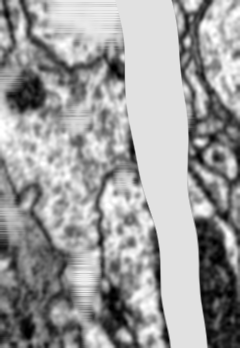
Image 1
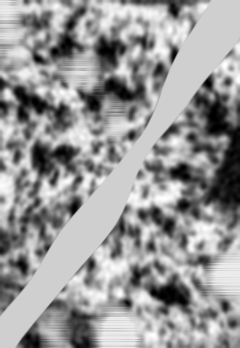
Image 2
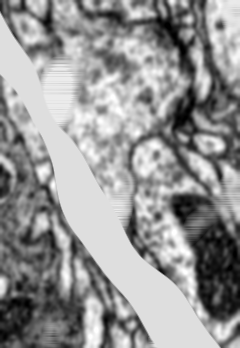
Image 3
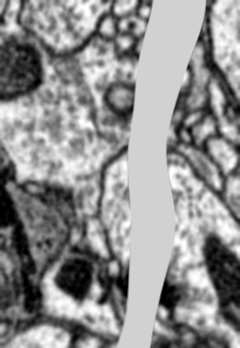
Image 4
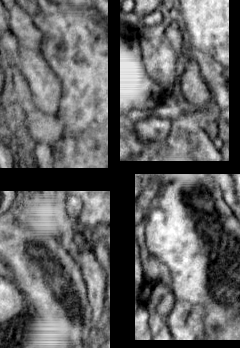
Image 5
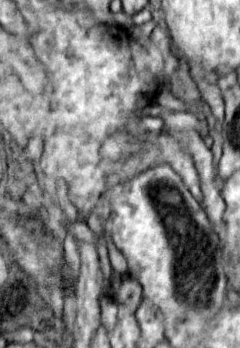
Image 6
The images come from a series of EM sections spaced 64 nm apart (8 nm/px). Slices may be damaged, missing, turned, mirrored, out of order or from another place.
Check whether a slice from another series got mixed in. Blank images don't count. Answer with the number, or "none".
2

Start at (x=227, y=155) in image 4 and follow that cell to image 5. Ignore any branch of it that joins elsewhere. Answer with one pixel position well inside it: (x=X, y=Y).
(x=168, y=109)

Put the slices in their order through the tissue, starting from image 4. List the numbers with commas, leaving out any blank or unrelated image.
4, 1, 3, 6, 5

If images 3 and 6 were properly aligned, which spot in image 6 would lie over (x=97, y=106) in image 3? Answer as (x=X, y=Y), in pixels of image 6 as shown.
(x=65, y=104)

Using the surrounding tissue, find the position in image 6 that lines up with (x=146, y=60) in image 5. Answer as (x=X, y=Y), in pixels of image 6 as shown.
(x=135, y=59)

